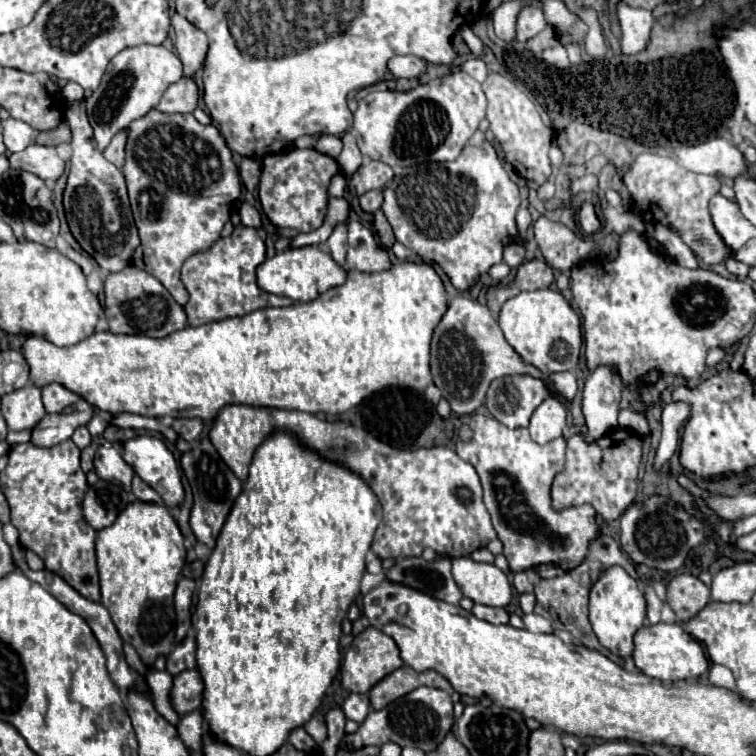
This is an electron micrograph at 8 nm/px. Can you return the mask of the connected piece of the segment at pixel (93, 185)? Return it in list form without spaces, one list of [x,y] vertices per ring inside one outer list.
[[[70,102],[66,106],[66,122],[72,130],[72,164],[64,192],[64,212],[72,236],[82,250],[90,254],[98,266],[106,272],[120,272],[130,264],[132,252],[140,244],[138,232],[132,220],[132,210],[126,194],[126,182],[122,170],[110,164],[94,144],[92,128],[86,118],[84,102]]]

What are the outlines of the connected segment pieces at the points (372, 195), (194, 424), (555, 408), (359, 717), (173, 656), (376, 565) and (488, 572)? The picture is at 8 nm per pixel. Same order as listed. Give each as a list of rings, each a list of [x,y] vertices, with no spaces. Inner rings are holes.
[[[370,190],[360,196],[360,206],[364,212],[374,214],[382,206],[382,190]]]
[[[180,418],[180,420],[174,420],[172,428],[178,432],[180,438],[184,438],[188,442],[196,442],[196,438],[202,432],[202,420],[198,420],[198,418],[192,418],[192,420]]]
[[[546,398],[530,420],[530,434],[538,444],[546,444],[558,436],[562,436],[562,428],[566,424],[566,408],[556,398]],[[552,426],[558,426],[556,430]],[[546,428],[546,430],[544,430]]]
[[[350,694],[344,700],[342,710],[344,710],[346,718],[350,718],[350,720],[360,724],[370,712],[370,698],[368,698],[368,694]]]
[[[190,630],[186,634],[186,638],[182,642],[178,642],[176,648],[166,656],[166,672],[176,676],[178,672],[196,668],[194,654],[196,654],[196,640],[194,640],[194,632]]]
[[[372,551],[366,556],[366,571],[371,574],[379,574],[384,571],[382,559],[378,558]]]
[[[452,558],[452,576],[460,592],[478,604],[504,608],[512,598],[508,576],[494,564],[474,562],[470,558]]]

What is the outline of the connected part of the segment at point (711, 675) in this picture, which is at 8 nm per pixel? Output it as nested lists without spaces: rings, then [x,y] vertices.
[[[712,666],[710,672],[708,672],[708,682],[712,686],[726,686],[730,690],[736,690],[734,676],[732,676],[732,672],[726,666]]]

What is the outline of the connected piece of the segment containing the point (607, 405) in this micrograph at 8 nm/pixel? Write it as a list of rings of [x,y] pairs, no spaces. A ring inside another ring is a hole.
[[[598,366],[586,380],[582,392],[582,414],[588,426],[586,440],[596,440],[618,428],[620,376],[614,368]]]

